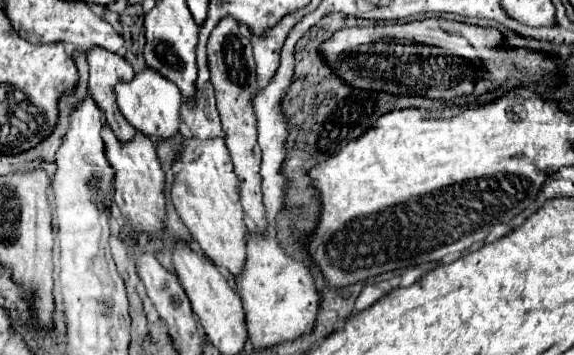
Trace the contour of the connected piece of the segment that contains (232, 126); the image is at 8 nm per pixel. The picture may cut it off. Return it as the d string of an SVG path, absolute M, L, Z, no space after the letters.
M227 17L217 23L217 27L211 31L207 41L207 61L211 71L211 85L215 89L217 97L217 111L221 117L221 127L225 131L225 145L229 149L233 171L239 179L239 195L245 213L255 221L257 229L263 231L265 227L265 211L261 203L261 175L259 175L259 163L261 163L261 149L257 145L257 127L255 127L255 113L251 107L251 97L259 91L255 83L255 61L251 53L251 41L245 37L239 29L239 23L235 19Z

